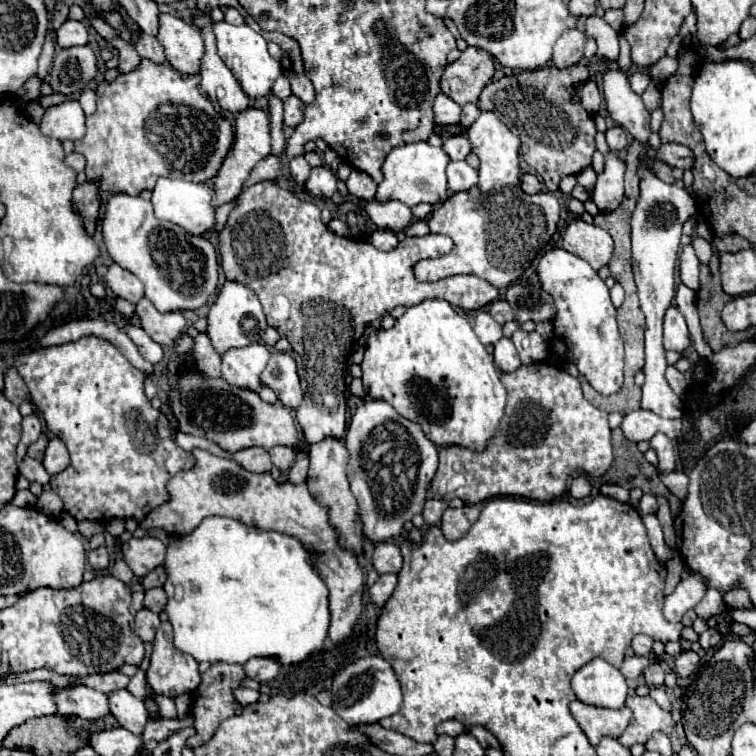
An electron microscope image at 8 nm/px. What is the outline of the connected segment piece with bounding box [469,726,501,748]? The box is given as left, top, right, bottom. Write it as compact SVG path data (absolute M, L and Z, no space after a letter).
M475 726L475 728L469 728L469 732L479 740L479 744L483 746L483 748L501 748L501 744L499 744L499 740L489 732L489 730L485 730L483 726Z

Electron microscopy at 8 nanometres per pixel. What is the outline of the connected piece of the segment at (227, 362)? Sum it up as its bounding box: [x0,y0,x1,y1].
[221,342,271,392]

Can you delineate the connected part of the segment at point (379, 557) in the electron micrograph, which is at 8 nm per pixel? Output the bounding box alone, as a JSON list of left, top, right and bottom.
[373,542,401,574]

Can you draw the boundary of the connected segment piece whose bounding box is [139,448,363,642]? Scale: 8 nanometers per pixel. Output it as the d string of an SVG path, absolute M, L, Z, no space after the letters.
M193 448L195 466L191 470L183 470L175 474L167 482L169 500L151 512L139 522L143 530L161 528L169 536L183 536L191 532L205 516L227 516L233 520L241 520L247 526L255 526L261 530L275 530L287 536L297 538L311 552L311 564L319 572L321 580L329 590L329 638L333 642L345 640L359 614L361 614L361 598L363 598L363 572L357 564L357 558L351 550L345 550L339 544L339 536L335 528L329 524L329 510L315 502L309 494L307 484L293 484L289 480L275 482L271 472L255 474L241 468L233 458L213 456L207 450Z

